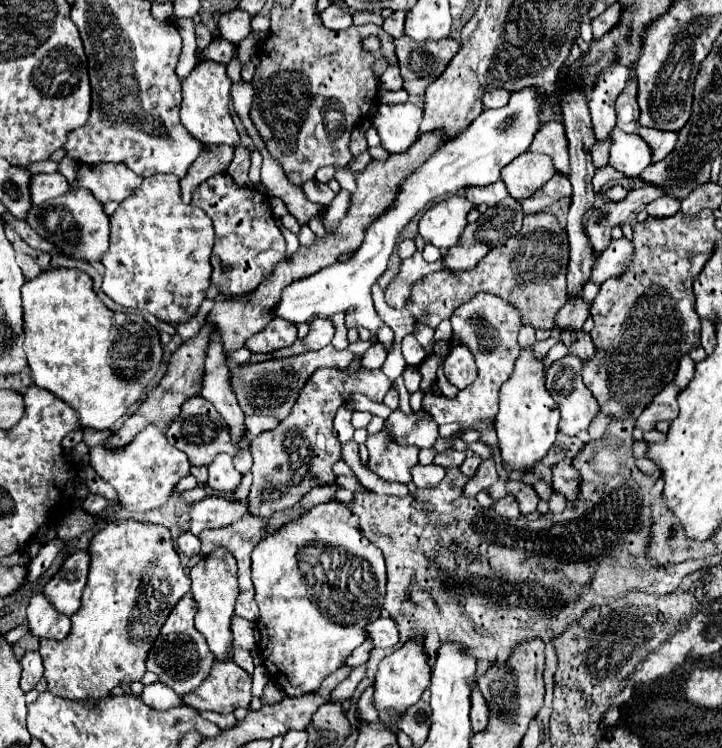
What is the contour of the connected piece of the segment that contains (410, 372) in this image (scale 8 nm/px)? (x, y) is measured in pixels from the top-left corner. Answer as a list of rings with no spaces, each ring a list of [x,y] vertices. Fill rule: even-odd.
[[[407,366],[405,372],[403,372],[403,380],[405,380],[405,388],[409,394],[417,392],[419,390],[419,382],[421,382],[421,376],[419,376],[419,370],[415,366]]]

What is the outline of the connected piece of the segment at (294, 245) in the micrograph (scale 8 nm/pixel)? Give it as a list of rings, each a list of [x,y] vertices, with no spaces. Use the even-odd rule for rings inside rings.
[[[280,218],[277,219],[276,224],[286,240],[287,249],[286,249],[286,255],[284,259],[289,260],[289,258],[291,258],[291,256],[294,254],[294,252],[296,252],[297,248],[299,247],[298,238],[295,234],[287,230],[282,225]]]

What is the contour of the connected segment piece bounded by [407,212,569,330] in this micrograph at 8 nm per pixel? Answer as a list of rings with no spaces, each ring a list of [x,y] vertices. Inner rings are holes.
[[[549,212],[529,214],[525,216],[525,228],[517,236],[511,236],[505,244],[495,246],[473,270],[461,274],[451,274],[447,270],[431,272],[421,282],[417,282],[413,286],[407,310],[417,322],[425,322],[435,328],[443,318],[449,318],[459,304],[485,290],[513,302],[523,324],[533,324],[537,330],[555,330],[555,314],[569,298],[565,282],[567,260],[567,234],[559,226],[557,218]]]

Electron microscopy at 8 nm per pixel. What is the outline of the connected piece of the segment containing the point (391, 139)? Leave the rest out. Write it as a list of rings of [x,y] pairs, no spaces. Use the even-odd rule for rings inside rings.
[[[375,104],[369,120],[381,138],[381,146],[391,154],[405,152],[419,138],[423,110],[415,104]]]

